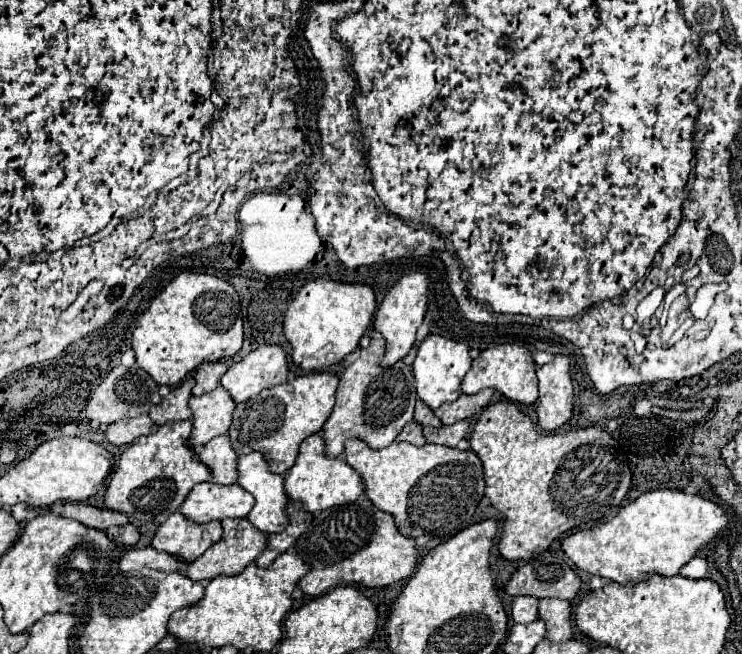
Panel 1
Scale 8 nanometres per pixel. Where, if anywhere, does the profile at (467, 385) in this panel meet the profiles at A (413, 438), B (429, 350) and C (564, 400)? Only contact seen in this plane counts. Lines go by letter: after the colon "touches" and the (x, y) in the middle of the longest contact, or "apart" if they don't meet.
A: apart
B: touches (464, 376)
C: touches (537, 386)

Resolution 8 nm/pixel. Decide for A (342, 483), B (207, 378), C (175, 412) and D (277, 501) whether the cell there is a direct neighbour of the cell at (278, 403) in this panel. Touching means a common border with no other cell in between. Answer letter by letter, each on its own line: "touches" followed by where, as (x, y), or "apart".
A: touches (298, 450)
B: apart
C: apart
D: touches (264, 459)

